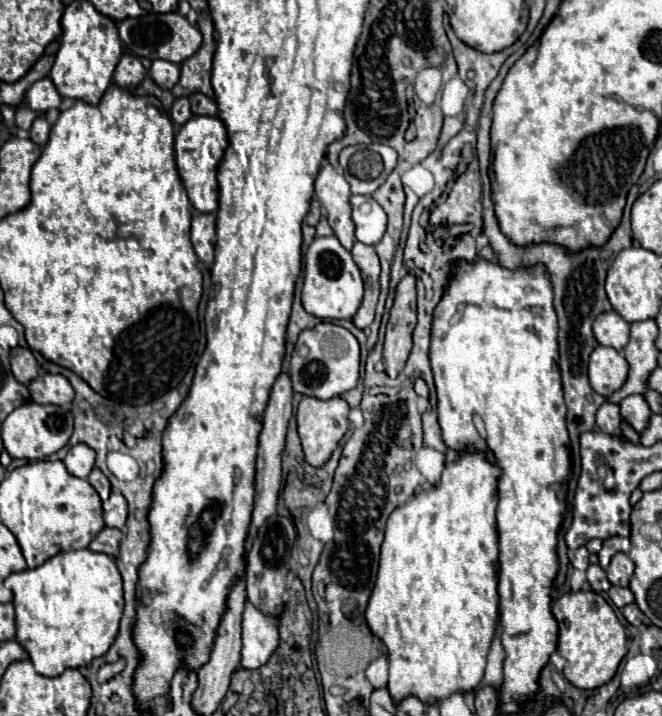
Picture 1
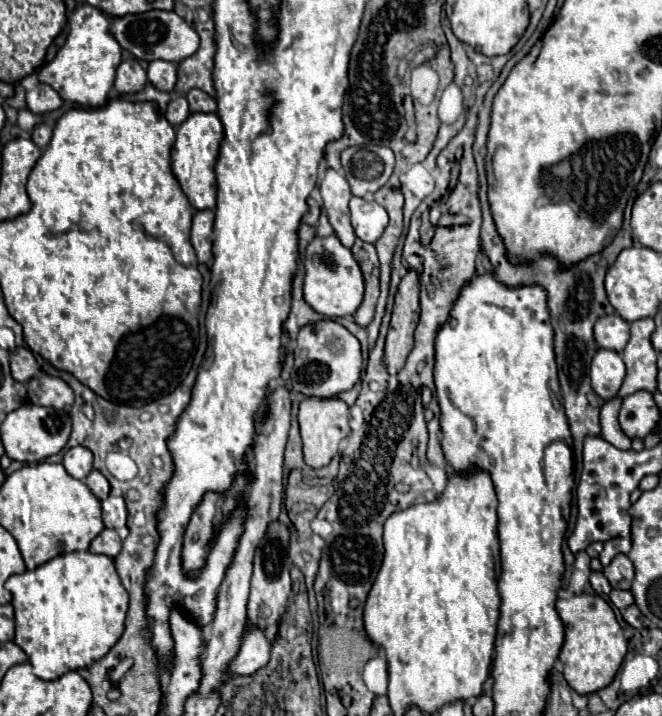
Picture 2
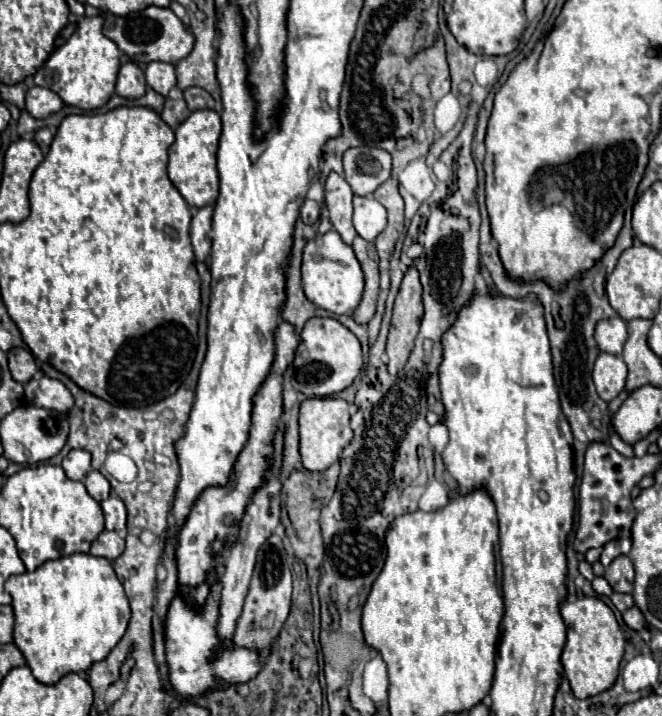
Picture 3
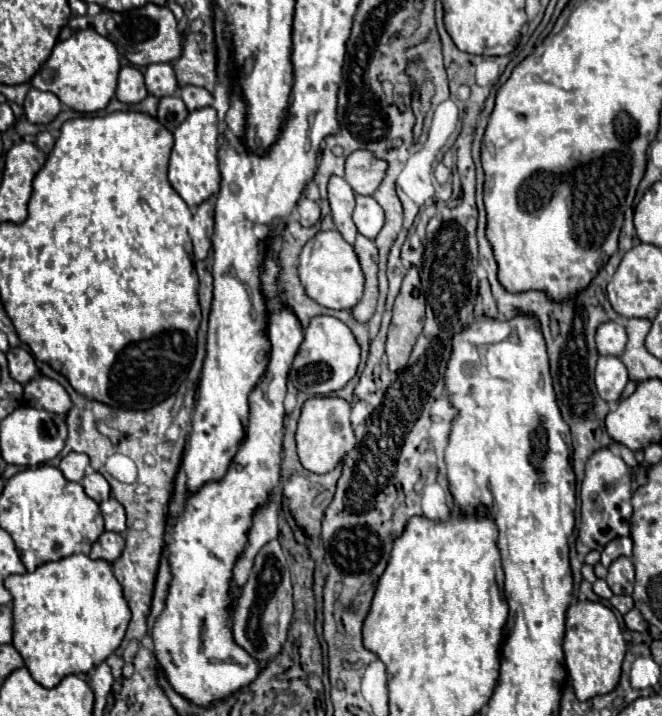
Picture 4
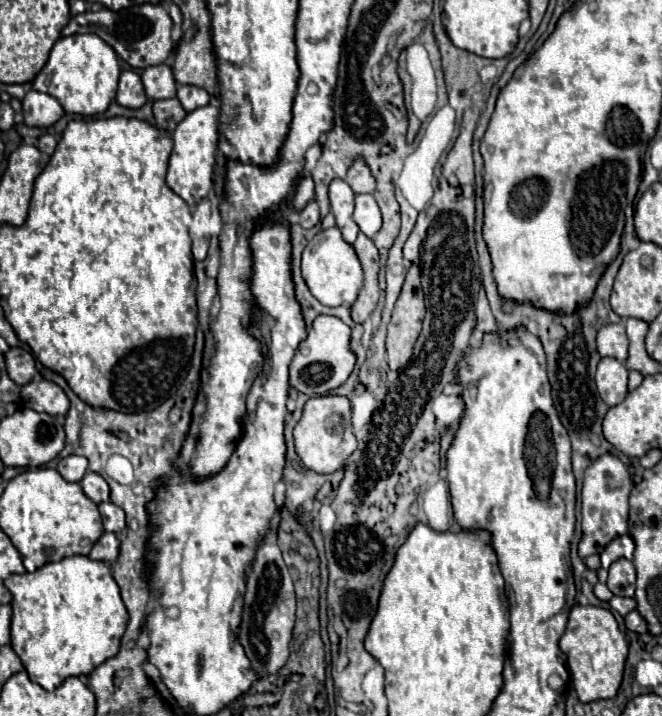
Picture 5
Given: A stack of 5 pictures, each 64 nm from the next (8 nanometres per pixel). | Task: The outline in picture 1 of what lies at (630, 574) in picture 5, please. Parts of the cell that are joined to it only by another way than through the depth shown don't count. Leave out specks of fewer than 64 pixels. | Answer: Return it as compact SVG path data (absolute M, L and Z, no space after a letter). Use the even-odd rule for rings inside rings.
M618 552L612 558L612 562L610 562L608 570L606 570L606 576L608 576L610 584L612 586L622 586L622 588L628 586L632 574L634 574L634 564L632 564L632 560L624 552Z

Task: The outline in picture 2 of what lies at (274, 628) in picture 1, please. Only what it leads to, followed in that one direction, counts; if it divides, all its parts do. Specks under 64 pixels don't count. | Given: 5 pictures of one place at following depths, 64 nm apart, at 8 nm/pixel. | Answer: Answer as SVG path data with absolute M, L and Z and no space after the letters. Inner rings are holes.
M252 630L244 636L244 644L232 660L232 676L252 676L260 668L268 664L270 658L270 642L264 632Z

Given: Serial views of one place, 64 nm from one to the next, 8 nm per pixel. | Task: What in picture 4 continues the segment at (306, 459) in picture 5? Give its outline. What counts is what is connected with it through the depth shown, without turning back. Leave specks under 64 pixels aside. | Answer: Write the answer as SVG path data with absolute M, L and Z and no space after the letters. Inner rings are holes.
M336 396L308 398L302 406L302 416L296 430L296 446L300 462L306 470L314 474L326 474L334 470L342 462L342 458L356 446L356 438L350 426L350 402Z

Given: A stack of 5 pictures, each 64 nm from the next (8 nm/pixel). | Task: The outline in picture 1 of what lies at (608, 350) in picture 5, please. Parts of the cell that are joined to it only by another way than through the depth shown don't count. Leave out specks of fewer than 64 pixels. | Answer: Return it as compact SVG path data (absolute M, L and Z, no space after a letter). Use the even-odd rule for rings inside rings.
M606 312L600 314L594 320L594 336L602 346L610 346L616 348L618 352L628 344L628 336L630 336L630 324L616 312Z

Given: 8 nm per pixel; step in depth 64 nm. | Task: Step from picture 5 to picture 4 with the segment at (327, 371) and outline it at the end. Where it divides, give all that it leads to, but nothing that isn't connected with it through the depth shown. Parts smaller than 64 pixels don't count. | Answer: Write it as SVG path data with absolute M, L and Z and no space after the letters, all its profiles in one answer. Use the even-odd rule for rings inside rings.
M316 316L304 330L304 342L290 368L290 382L296 390L312 394L328 394L346 386L346 382L356 374L360 362L360 346L356 344L350 328L334 316Z

